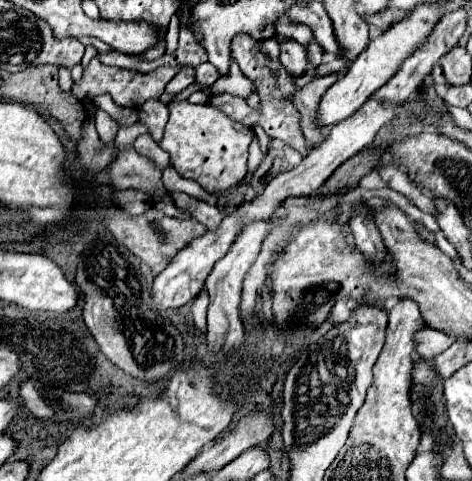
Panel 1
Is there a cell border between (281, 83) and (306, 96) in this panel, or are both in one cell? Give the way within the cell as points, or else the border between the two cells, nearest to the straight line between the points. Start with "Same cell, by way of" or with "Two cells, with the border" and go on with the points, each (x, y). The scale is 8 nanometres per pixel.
Two cells, with the border (298, 88), (291, 95), (290, 100), (294, 108), (299, 112), (299, 125), (303, 135), (306, 137), (307, 143), (309, 143), (309, 147)

